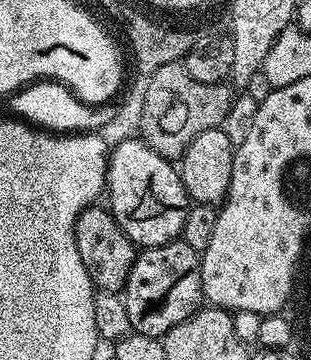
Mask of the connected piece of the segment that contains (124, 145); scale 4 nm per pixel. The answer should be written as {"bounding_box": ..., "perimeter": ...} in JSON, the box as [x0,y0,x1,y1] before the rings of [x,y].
{"bounding_box":[106,137,190,249],"perimeter":[[[140,137],[123,140],[111,148],[106,203],[126,237],[140,249],[177,242],[190,208],[188,192],[173,160],[164,159]]]}

